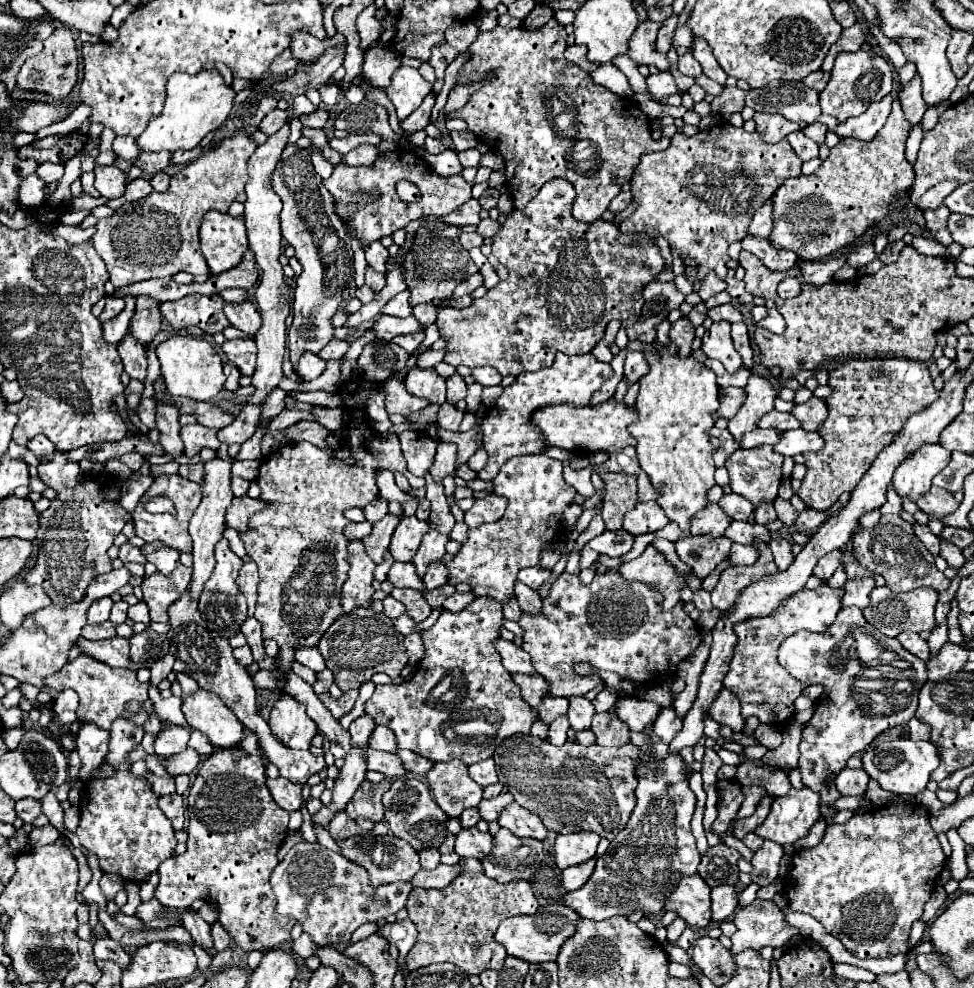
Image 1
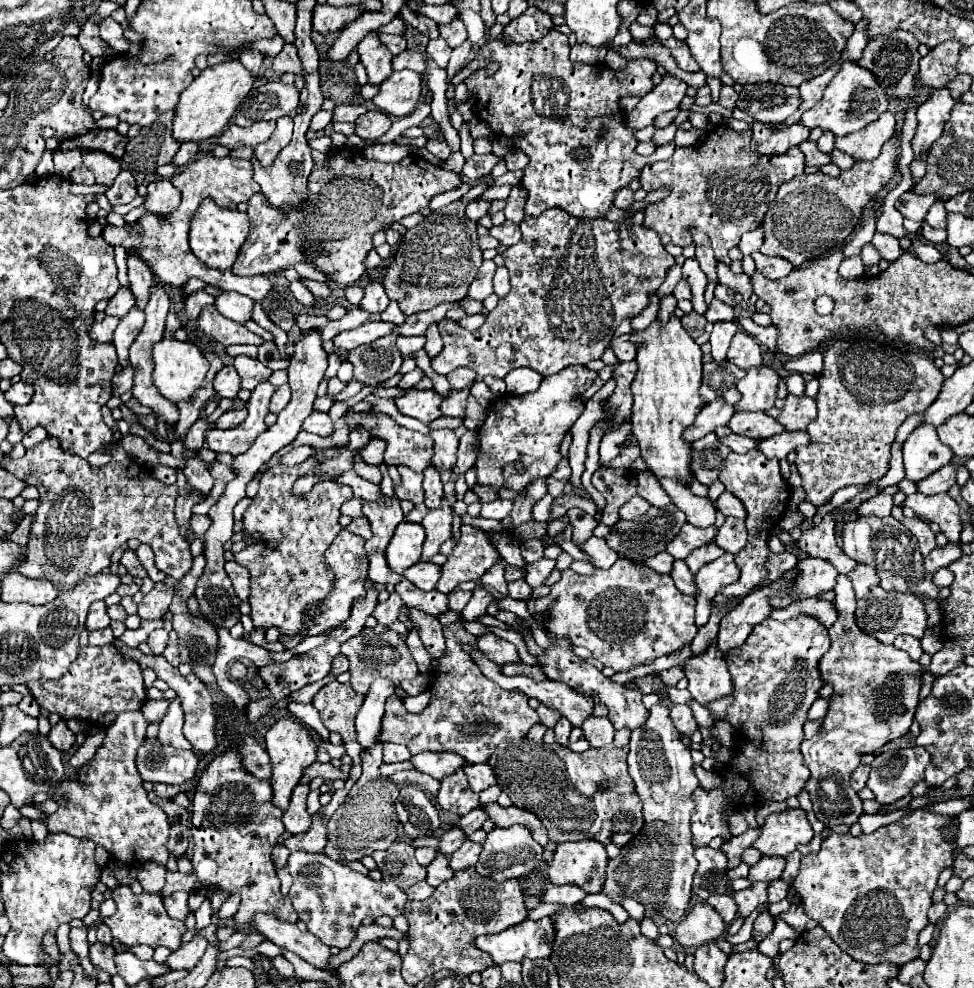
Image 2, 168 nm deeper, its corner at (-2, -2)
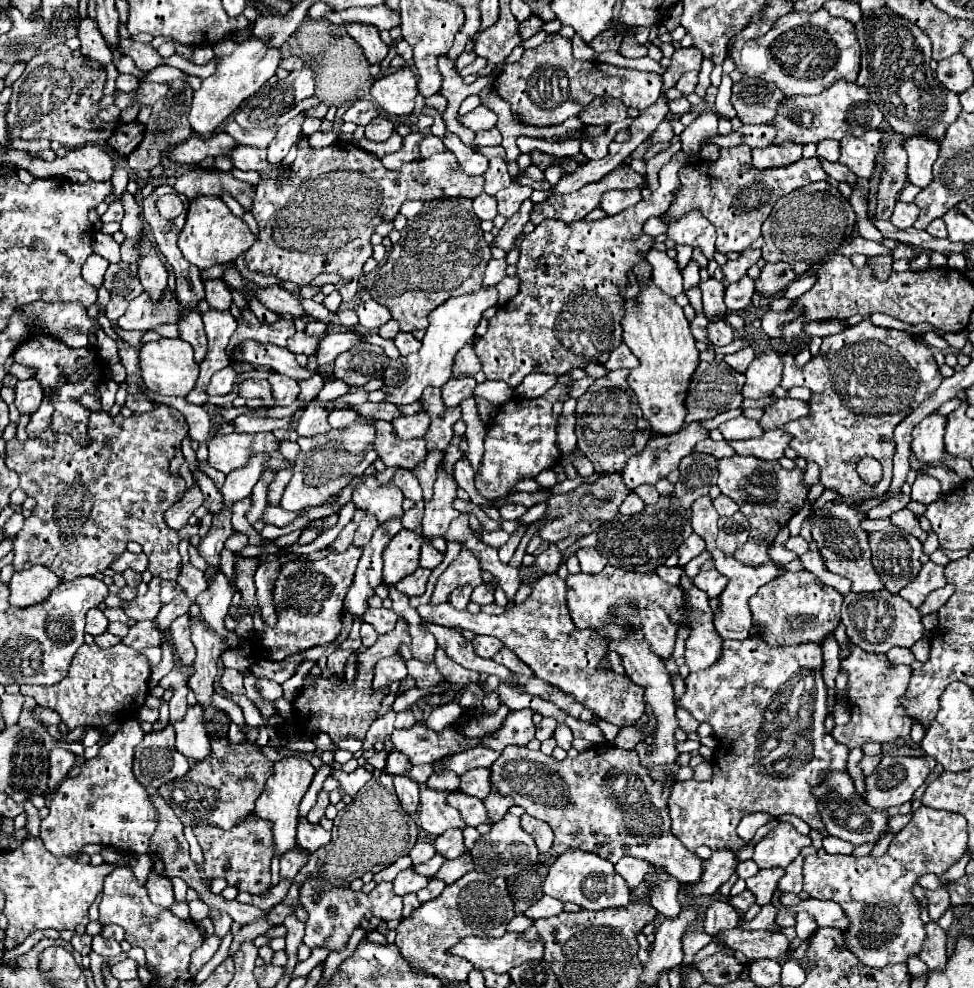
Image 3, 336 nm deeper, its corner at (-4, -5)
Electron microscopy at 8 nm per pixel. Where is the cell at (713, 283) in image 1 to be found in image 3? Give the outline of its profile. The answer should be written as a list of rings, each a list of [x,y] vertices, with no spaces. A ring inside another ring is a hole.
[[[696,211],[690,215],[684,215],[678,223],[668,225],[668,239],[676,241],[678,245],[690,245],[690,247],[700,247],[704,257],[712,261],[714,257],[714,243],[716,243],[716,231],[714,225],[698,215]]]

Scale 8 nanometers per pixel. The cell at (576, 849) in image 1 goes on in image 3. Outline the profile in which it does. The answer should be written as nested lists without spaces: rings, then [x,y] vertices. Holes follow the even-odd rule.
[[[568,849],[562,855],[558,855],[558,859],[552,863],[548,871],[542,891],[564,903],[572,901],[582,909],[592,909],[592,911],[608,909],[608,907],[620,909],[632,901],[626,881],[622,881],[622,877],[614,871],[614,865],[608,859],[602,859],[596,853],[578,851],[578,849]]]

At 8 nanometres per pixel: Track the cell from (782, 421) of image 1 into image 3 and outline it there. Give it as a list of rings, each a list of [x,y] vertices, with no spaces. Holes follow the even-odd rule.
[[[744,415],[722,423],[718,429],[722,431],[724,439],[728,439],[728,441],[732,441],[732,439],[754,439],[754,437],[764,435],[764,429],[760,427],[760,423],[756,419],[744,417]]]

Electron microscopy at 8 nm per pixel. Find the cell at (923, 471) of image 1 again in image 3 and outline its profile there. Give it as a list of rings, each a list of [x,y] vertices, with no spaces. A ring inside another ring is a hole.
[[[932,413],[924,417],[912,431],[912,453],[926,467],[940,463],[942,457],[946,455],[942,441],[944,425],[946,425],[946,417]]]

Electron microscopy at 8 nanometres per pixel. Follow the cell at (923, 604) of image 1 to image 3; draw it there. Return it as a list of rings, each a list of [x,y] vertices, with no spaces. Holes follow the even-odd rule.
[[[882,589],[876,593],[850,593],[842,603],[842,623],[846,625],[846,635],[852,643],[872,653],[888,653],[892,647],[912,647],[922,635],[922,615],[900,595],[892,595]]]

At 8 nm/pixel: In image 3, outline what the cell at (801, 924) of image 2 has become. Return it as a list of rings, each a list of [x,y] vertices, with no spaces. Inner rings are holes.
[[[802,899],[800,905],[790,907],[794,913],[806,911],[816,919],[818,927],[836,927],[846,929],[846,915],[842,915],[842,909],[834,901],[820,901],[820,899]]]

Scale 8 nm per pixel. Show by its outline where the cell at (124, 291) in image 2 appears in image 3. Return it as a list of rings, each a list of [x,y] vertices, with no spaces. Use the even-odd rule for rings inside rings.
[[[116,263],[110,265],[104,275],[104,285],[110,291],[110,303],[106,305],[106,317],[118,321],[132,299],[142,293],[142,283],[136,273],[136,263]]]

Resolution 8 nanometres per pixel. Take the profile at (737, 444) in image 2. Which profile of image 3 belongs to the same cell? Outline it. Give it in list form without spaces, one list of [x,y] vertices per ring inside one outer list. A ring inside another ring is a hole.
[[[704,439],[702,443],[698,443],[698,447],[694,451],[700,451],[700,453],[710,453],[718,459],[722,457],[730,457],[730,455],[736,455],[736,451],[730,447],[730,441],[722,439],[722,441],[712,441],[712,439]]]

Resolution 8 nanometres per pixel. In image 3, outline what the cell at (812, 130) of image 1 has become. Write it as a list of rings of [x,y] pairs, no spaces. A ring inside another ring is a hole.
[[[824,139],[818,143],[818,157],[828,159],[828,161],[838,161],[840,157],[840,143],[834,139]]]

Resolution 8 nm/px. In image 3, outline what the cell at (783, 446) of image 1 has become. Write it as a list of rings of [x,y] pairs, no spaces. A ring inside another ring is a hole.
[[[782,429],[766,431],[760,439],[746,439],[746,441],[732,441],[730,445],[738,455],[754,455],[762,461],[778,461],[784,457],[784,449],[790,445],[790,435]]]

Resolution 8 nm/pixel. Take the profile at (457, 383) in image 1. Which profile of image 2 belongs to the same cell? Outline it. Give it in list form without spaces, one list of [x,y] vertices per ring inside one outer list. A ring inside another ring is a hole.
[[[456,368],[446,378],[452,388],[464,388],[476,380],[476,372],[472,372],[472,368]]]

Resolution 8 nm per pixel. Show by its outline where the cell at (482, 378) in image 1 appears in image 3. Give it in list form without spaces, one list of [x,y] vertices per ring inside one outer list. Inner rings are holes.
[[[484,381],[484,383],[476,385],[474,393],[478,397],[484,397],[486,401],[490,401],[496,407],[500,407],[504,401],[508,401],[512,397],[512,389],[504,381]]]

